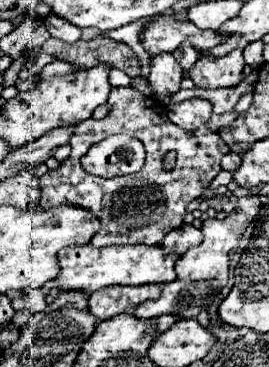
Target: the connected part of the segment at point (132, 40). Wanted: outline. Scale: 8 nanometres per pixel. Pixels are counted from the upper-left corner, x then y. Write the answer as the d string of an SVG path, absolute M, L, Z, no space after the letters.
M140 21L140 23L130 23L128 27L118 27L118 29L106 31L106 33L94 31L94 35L104 35L104 37L114 39L114 41L126 41L126 45L128 45L130 49L136 49L136 45L140 45L138 35L140 35L140 31L142 31L142 25L144 25L144 21Z

